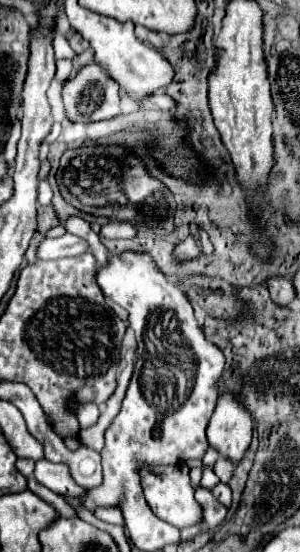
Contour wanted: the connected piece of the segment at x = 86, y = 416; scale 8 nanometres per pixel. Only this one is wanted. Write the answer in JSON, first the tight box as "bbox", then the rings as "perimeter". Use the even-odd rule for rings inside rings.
{"bbox":[78,403,98,429],"perimeter":[[[86,403],[86,405],[80,405],[78,407],[78,421],[80,421],[80,429],[86,429],[86,427],[92,427],[96,421],[98,421],[98,407],[92,405],[92,403]]]}

